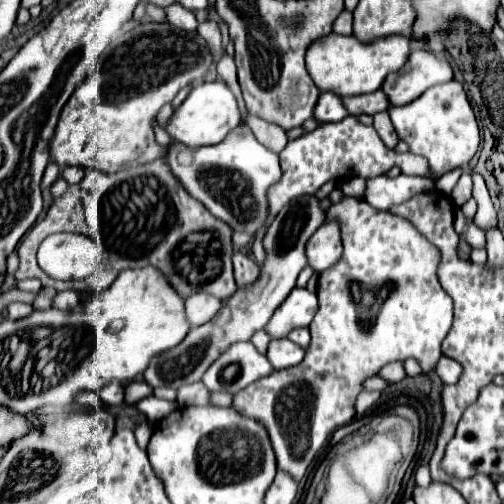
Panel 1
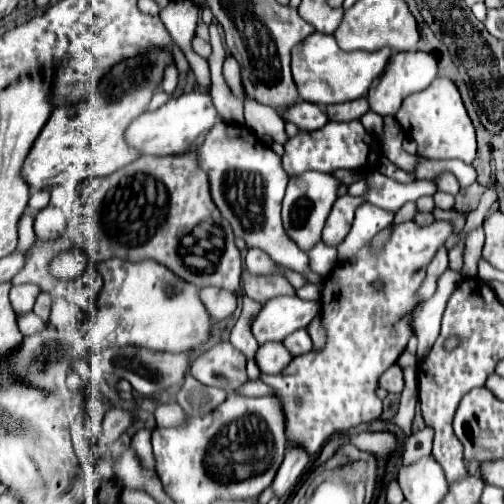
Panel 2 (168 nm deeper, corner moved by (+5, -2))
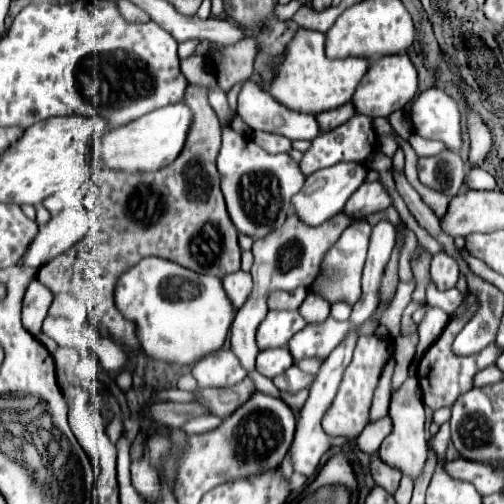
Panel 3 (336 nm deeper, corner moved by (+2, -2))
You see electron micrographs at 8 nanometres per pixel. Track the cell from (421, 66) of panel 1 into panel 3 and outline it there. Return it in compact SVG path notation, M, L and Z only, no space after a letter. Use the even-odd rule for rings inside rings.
M392 54L392 56L376 56L370 62L368 74L362 78L356 94L352 98L356 112L366 114L370 118L388 118L392 112L404 108L418 92L418 70L414 68L408 54Z

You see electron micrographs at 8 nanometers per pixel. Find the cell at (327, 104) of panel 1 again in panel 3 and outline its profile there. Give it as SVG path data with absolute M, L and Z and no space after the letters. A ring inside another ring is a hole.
M248 78L244 82L240 94L238 94L238 114L242 116L242 120L252 130L264 130L264 132L282 134L282 136L286 136L290 140L312 140L312 138L316 138L320 134L320 126L318 126L314 114L286 108L276 98L272 98L254 78Z

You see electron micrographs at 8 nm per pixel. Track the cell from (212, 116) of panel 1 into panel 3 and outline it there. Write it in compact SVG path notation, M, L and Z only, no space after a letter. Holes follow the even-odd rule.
M178 102L178 104L158 108L150 114L144 114L142 118L126 126L114 128L112 132L108 132L108 136L102 138L104 166L112 170L124 170L124 172L160 170L178 158L178 154L184 148L192 122L194 122L194 112L184 102Z

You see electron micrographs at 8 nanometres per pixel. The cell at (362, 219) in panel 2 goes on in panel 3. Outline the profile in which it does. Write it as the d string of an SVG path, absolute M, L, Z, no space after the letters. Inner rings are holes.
M352 222L340 236L340 242L336 242L336 246L332 246L332 250L328 252L328 258L324 258L324 268L320 270L316 282L310 286L312 292L324 296L330 304L342 300L348 304L354 304L362 290L360 290L360 276L362 276L362 268L366 262L366 252L368 252L368 242L370 242L370 234L372 234L372 226L368 222Z

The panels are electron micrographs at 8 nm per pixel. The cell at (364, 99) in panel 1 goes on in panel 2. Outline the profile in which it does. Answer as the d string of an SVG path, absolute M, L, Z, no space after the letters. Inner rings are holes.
M357 98L351 102L343 102L343 104L331 104L325 108L327 118L331 118L333 122L347 122L347 120L357 120L361 118L365 112L369 112L369 102L367 98Z

